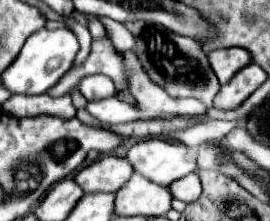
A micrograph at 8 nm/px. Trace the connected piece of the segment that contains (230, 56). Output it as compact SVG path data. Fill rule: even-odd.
M229 47L229 49L211 51L209 63L213 65L213 71L217 73L217 79L221 81L221 85L225 85L239 69L251 63L251 57L241 47Z

